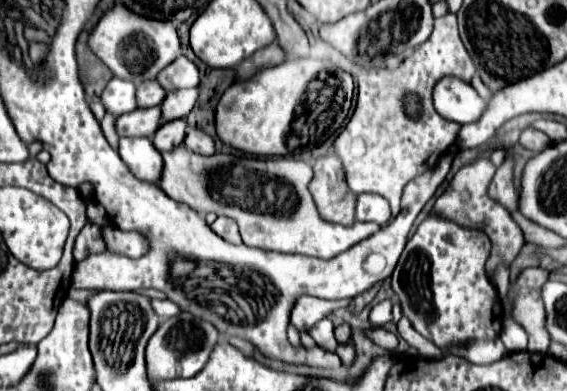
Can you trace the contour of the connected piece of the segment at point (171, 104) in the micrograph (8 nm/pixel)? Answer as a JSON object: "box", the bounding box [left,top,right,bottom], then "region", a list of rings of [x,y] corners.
{"box":[162,88,200,122],"region":[[[184,88],[184,90],[168,92],[166,100],[162,102],[162,122],[186,118],[198,100],[198,94],[200,94],[198,88]]]}

